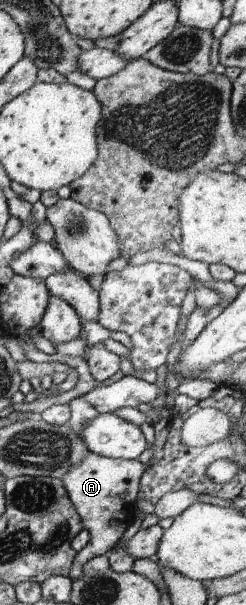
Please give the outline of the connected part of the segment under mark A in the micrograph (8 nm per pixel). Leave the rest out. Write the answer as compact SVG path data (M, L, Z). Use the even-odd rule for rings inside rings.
M89 451L76 466L69 467L61 481L90 534L90 542L76 552L69 577L83 576L84 564L114 549L135 518L135 503L140 495L140 479L147 468L138 459L116 459Z

